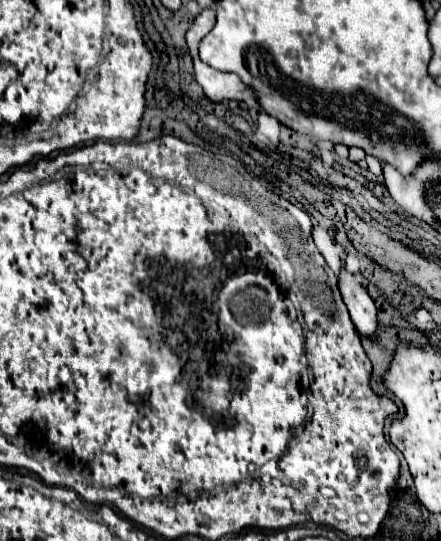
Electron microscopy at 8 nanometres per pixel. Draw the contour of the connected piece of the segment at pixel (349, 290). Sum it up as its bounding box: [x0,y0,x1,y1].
[338,267,376,335]

